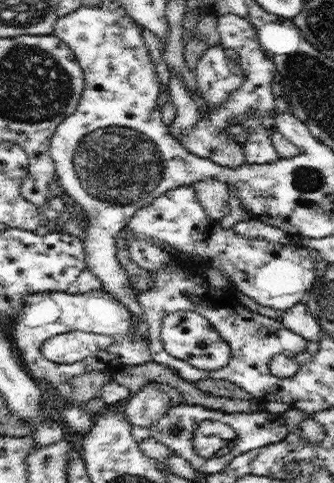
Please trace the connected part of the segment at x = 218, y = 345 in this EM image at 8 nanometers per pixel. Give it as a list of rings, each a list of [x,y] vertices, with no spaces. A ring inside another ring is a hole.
[[[177,310],[167,314],[162,321],[160,338],[168,354],[190,363],[196,369],[217,371],[223,369],[231,361],[229,344],[206,317],[191,310]]]

